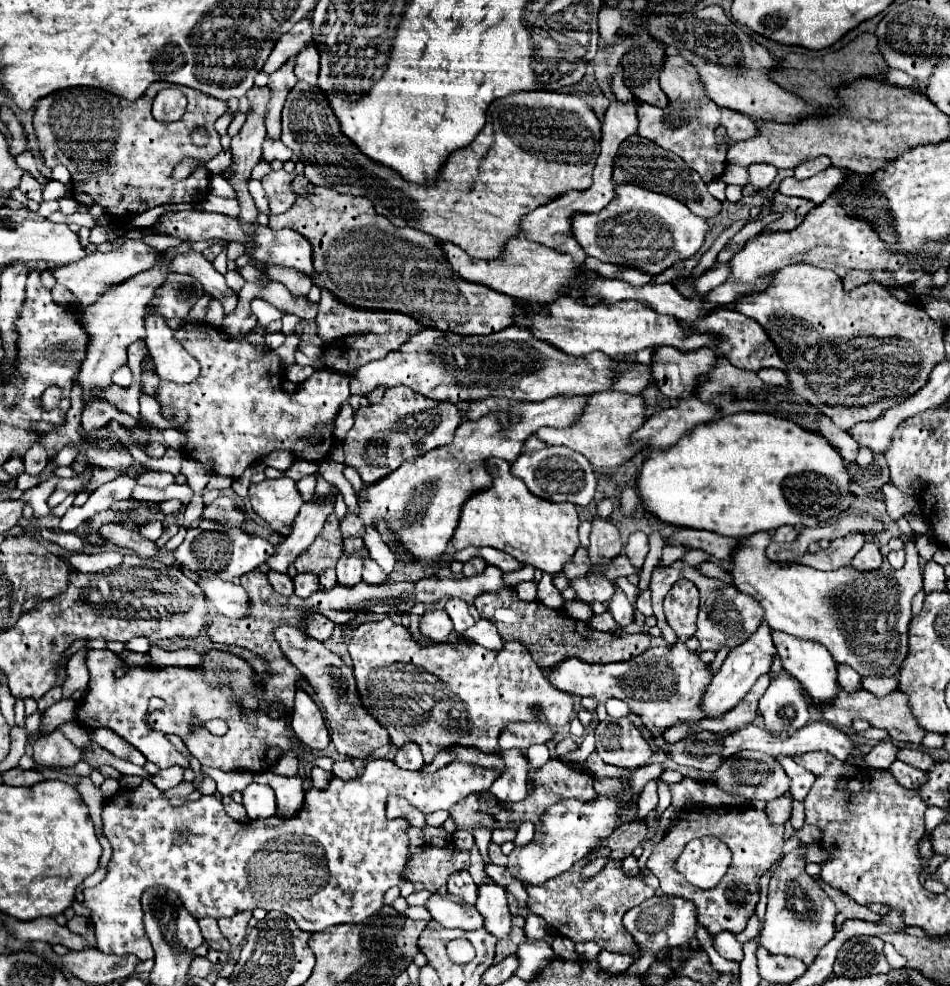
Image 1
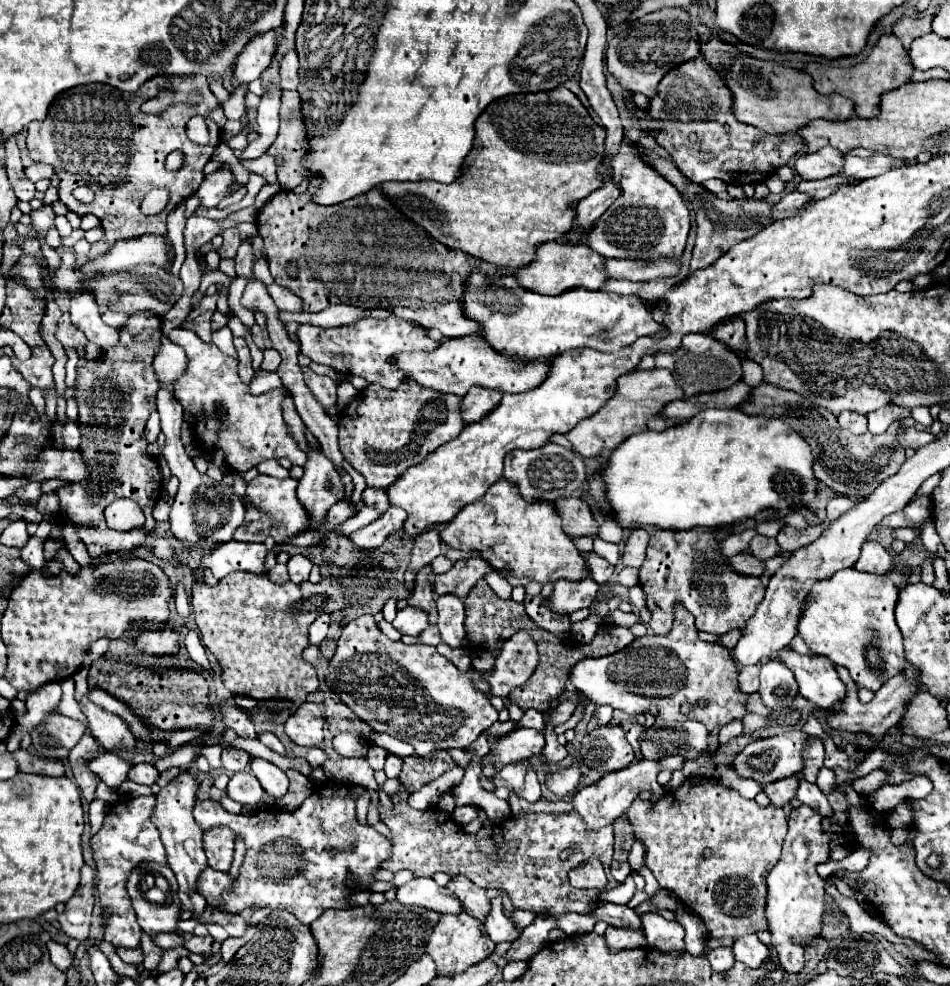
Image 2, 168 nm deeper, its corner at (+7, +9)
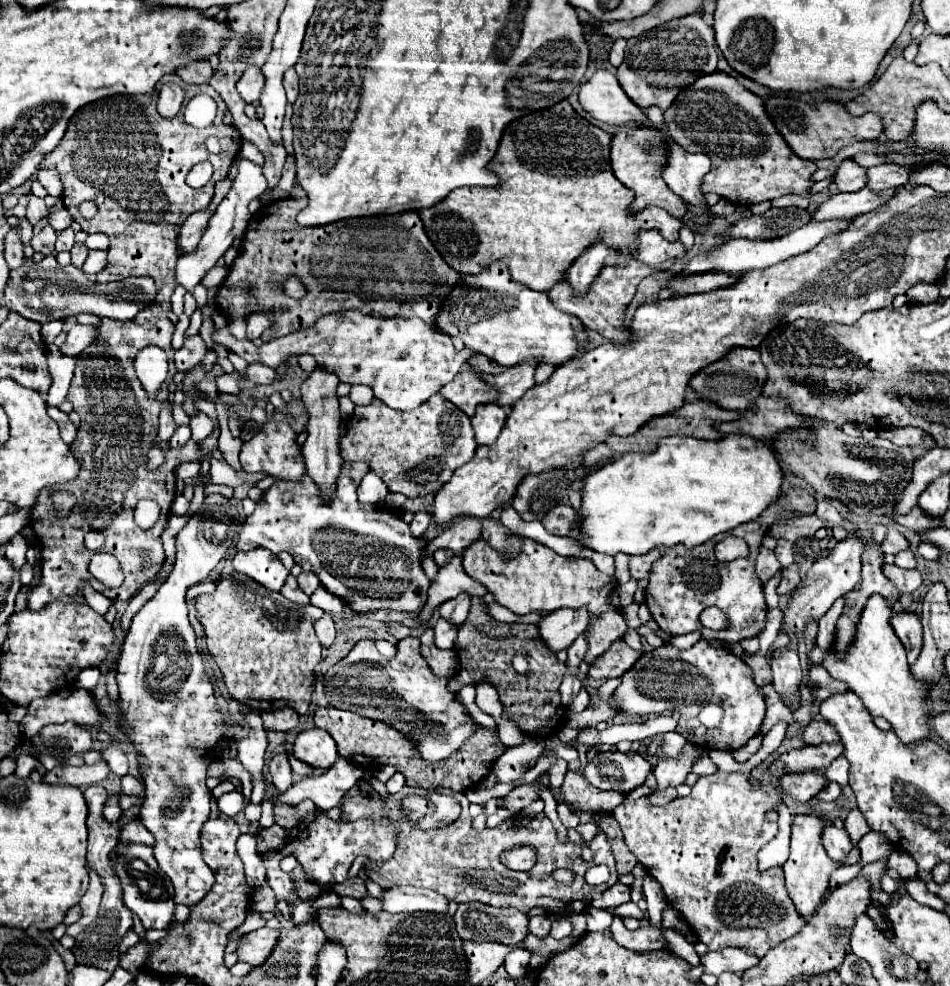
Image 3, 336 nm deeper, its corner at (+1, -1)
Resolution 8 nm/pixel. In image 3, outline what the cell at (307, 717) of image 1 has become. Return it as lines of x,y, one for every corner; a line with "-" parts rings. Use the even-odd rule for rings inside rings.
304,730
294,740
294,756
314,768
330,768
338,760
334,738
326,730

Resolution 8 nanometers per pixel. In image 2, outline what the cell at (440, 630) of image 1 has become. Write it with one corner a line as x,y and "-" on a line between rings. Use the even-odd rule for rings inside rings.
406,606
406,608
398,610
398,614
394,618
394,628
400,634
418,636
422,630
428,628
428,616
424,616
424,612
420,612
418,608

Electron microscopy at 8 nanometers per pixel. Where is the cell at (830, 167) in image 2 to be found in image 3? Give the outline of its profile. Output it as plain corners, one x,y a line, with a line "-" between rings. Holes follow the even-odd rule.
842,160
838,172
834,174
832,182
838,186
840,192
858,192
866,184
866,168
858,166
854,160

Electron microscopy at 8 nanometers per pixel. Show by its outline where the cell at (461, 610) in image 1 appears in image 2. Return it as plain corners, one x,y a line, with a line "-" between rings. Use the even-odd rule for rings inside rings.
440,596
438,604
438,630
444,644
460,648
464,638
464,604
456,596

